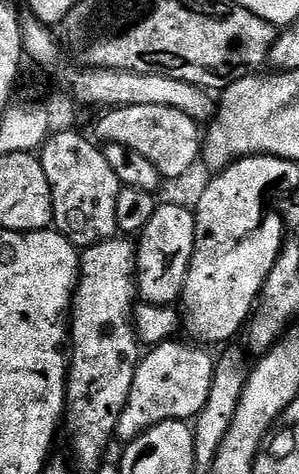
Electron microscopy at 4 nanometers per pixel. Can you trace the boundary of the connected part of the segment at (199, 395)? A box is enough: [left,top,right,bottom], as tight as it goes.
[115,340,218,440]

